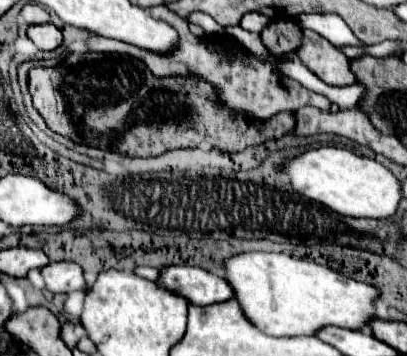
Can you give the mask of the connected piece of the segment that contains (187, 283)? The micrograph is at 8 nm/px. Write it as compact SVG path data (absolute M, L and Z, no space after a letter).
M191 266L161 268L159 284L177 294L183 294L191 300L191 304L199 306L209 306L233 298L233 288L229 286L229 282L225 282L225 278Z

